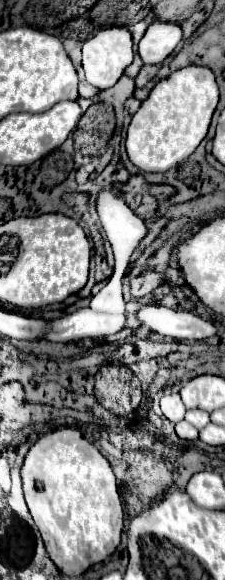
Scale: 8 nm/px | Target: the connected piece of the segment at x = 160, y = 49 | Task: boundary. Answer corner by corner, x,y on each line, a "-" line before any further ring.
151,23
139,41
139,55
145,65
161,65
181,41
177,23

